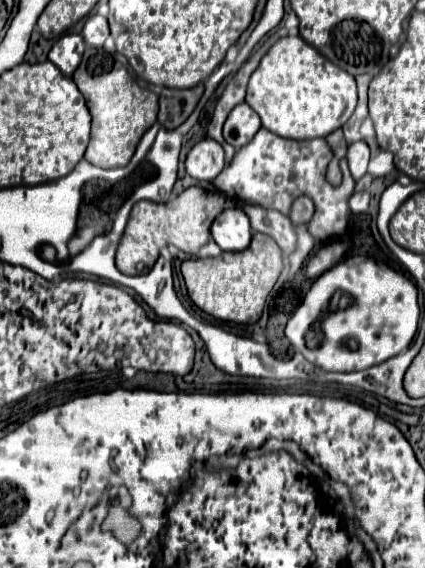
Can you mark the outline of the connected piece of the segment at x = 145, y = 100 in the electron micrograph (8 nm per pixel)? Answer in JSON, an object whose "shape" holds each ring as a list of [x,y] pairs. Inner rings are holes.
{"shape":[[[87,48],[79,68],[73,74],[79,92],[87,100],[87,108],[93,116],[91,140],[85,152],[85,160],[99,168],[121,168],[127,166],[141,136],[157,120],[157,94],[149,88],[141,88],[129,74],[125,60],[117,52],[103,48]]]}

